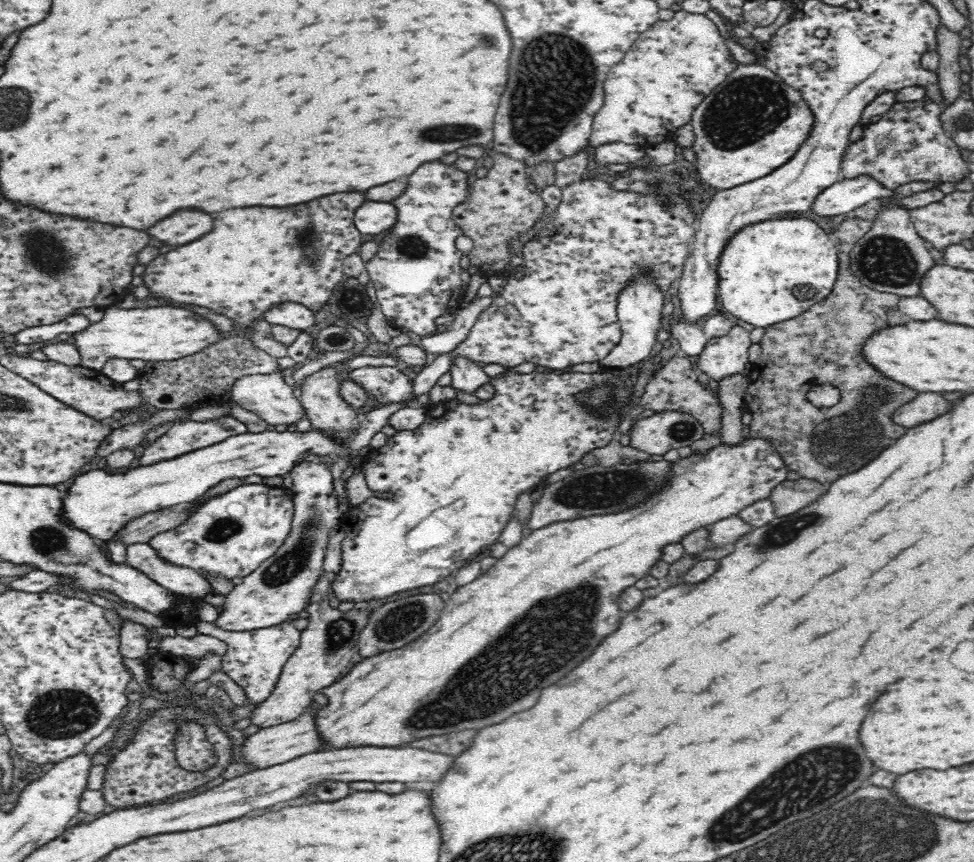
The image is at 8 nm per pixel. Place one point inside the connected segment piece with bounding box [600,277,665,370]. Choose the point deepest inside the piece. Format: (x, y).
(640, 307)

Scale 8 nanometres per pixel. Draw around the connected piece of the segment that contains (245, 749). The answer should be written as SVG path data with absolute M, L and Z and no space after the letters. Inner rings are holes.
M319 698L313 704L310 704L296 720L268 728L260 728L259 731L250 735L245 739L242 746L241 757L243 761L262 769L268 768L268 766L276 766L276 764L284 764L284 762L312 752L318 752L318 750L324 750L324 744L322 744L322 738L320 738L321 734L316 724L316 708L322 708L320 704L324 704L320 700L326 702L327 699Z

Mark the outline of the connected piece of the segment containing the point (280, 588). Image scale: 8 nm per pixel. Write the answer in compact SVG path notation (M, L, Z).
M304 461L296 465L287 475L293 480L291 491L293 492L294 508L290 534L270 558L267 558L254 572L245 576L242 583L236 585L235 589L226 595L225 603L219 608L219 617L214 623L220 629L252 631L287 622L288 618L294 614L306 615L315 584L322 575L328 574L322 567L324 554L328 548L328 538L332 536L332 528L338 526L339 520L344 516L338 509L338 496L334 494L332 472L324 463Z

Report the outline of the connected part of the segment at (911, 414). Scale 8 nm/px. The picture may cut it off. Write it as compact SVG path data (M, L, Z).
M918 394L916 400L910 404L904 404L904 408L898 408L894 412L894 420L900 426L918 426L924 422L930 422L946 412L952 410L952 402L946 400L940 394Z

